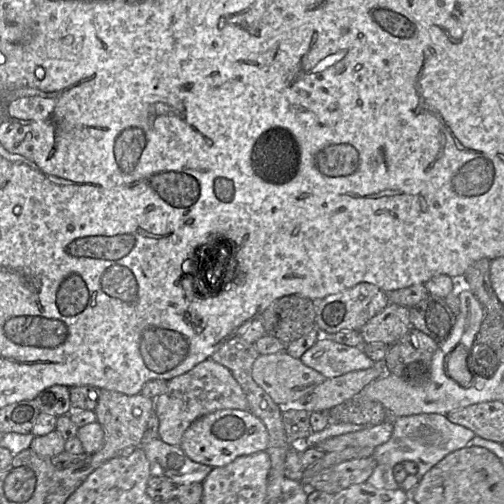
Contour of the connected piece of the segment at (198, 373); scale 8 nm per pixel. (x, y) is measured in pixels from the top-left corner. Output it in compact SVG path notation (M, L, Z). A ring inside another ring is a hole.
M209 358L167 381L166 391L154 399L154 413L159 420L158 437L167 444L180 446L182 436L192 422L222 409L248 410L249 403L231 371Z

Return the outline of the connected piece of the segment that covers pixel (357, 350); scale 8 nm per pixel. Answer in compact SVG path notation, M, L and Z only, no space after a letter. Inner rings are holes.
M321 336L308 349L300 360L316 370L326 379L336 378L347 373L365 370L375 363L364 353L362 347L350 347L337 343L329 336Z

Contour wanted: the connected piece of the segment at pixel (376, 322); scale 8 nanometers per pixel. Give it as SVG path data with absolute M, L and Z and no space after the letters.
M390 303L371 318L360 330L365 344L392 345L402 339L412 328L409 308Z

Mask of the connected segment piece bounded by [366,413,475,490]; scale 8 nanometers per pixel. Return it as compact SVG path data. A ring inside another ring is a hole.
M417 414L392 418L393 432L384 444L374 448L372 457L376 467L367 479L367 483L378 489L395 490L400 485L395 481L393 468L404 461L413 461L418 466L418 482L438 462L448 454L469 445L475 434L468 428L454 424L441 414Z

